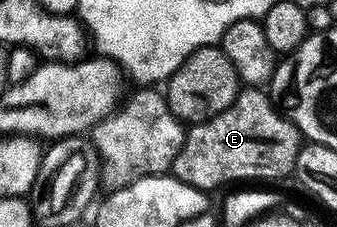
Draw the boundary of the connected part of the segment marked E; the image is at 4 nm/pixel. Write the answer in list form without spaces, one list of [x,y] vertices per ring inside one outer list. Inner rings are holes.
[[[243,88],[225,112],[207,122],[194,123],[184,133],[183,146],[175,157],[173,174],[185,184],[204,192],[212,192],[226,182],[243,182],[246,178],[283,178],[294,171],[300,145],[299,130],[281,113],[270,93],[263,88]]]

